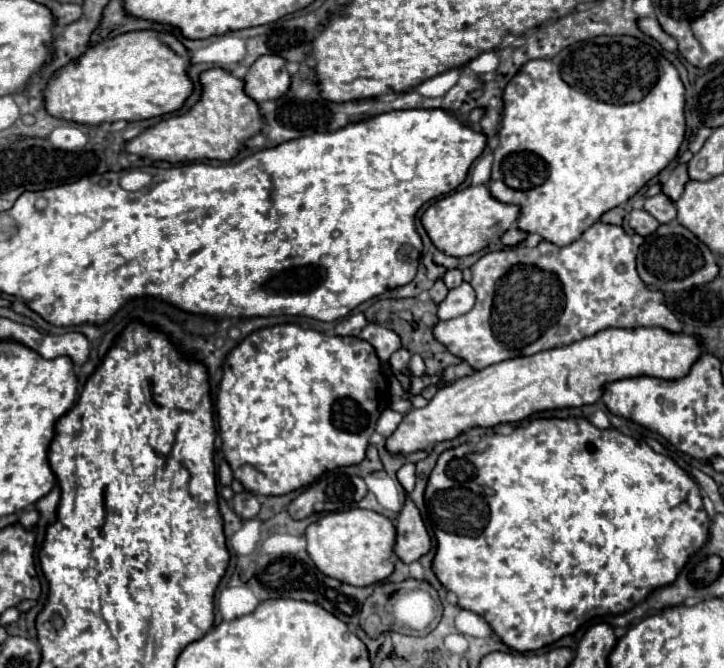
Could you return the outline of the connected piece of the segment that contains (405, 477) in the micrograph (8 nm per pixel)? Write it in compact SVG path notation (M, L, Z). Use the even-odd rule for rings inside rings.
M406 462L400 470L398 470L398 480L400 480L400 484L410 492L412 488L414 488L414 464L412 462Z

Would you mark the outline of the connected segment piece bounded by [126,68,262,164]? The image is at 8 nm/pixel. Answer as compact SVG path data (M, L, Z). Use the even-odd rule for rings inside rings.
M210 68L200 74L202 94L200 100L184 114L170 116L160 120L152 128L138 134L134 140L126 142L126 152L140 158L164 160L170 164L188 162L188 160L230 160L238 154L240 146L256 136L262 128L262 118L258 104L246 96L244 82L234 78L222 68Z

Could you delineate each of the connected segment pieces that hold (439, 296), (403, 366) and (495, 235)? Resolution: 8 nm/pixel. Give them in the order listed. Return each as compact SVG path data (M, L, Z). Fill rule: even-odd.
M436 280L436 282L434 282L434 286L428 290L428 294L430 294L430 298L432 298L436 304L440 304L440 302L446 298L448 288L446 288L446 284L444 284L442 280Z
M400 348L396 350L392 356L390 356L390 366L396 374L406 374L406 376L412 376L410 370L408 370L408 360L410 360L410 352L406 348Z
M486 184L468 186L450 196L436 200L422 216L422 224L438 250L448 256L468 256L480 252L488 244L494 244L502 238L502 234L518 224L520 208L516 204L504 204L496 200Z

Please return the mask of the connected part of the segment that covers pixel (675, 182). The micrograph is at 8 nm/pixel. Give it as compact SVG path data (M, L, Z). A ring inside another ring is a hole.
M678 164L672 170L668 182L662 186L662 192L676 202L682 196L682 190L684 190L684 186L686 186L688 180L690 180L690 176L688 176L688 164Z

